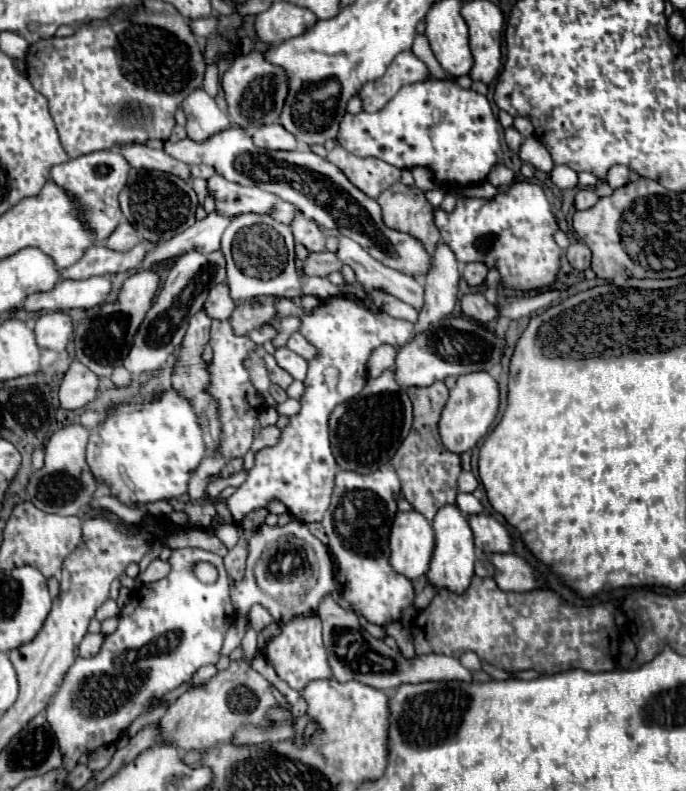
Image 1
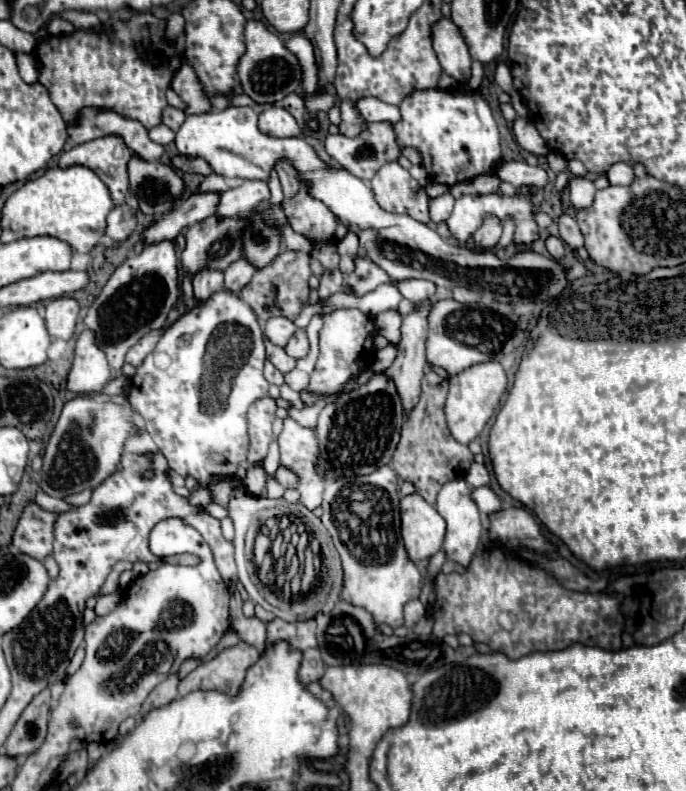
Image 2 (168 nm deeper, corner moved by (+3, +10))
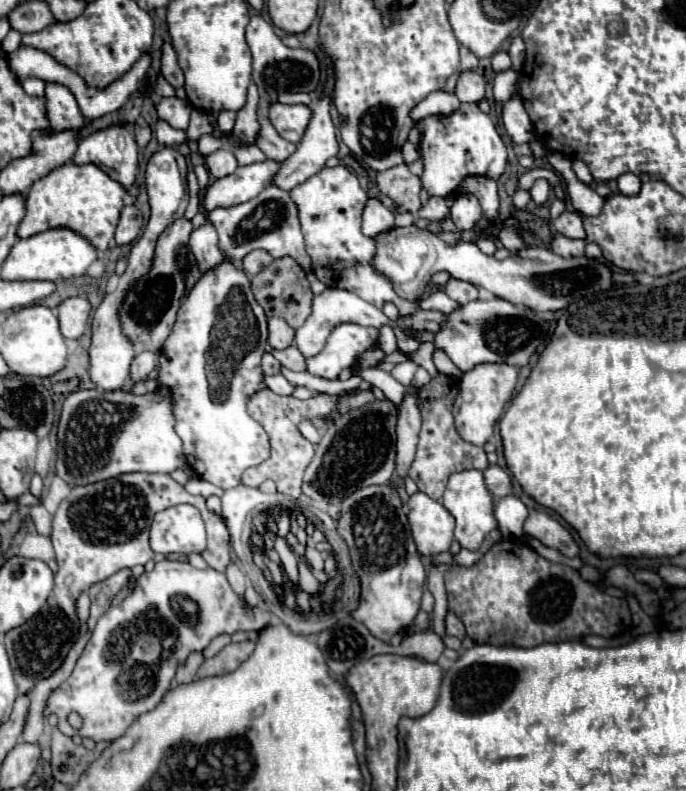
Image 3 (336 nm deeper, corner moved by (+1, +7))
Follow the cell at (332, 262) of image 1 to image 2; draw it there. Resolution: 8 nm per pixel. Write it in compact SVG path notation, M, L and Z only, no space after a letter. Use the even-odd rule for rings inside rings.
M282 249L270 265L266 265L254 273L250 283L242 289L242 299L254 309L254 313L258 313L258 317L262 321L276 317L276 315L282 315L282 317L288 317L290 321L294 321L308 301L310 275L312 275L310 257L306 253Z

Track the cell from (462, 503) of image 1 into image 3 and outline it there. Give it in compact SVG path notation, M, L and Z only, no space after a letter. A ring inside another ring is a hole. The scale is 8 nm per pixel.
M504 496L494 500L494 516L502 536L506 540L516 540L522 536L522 524L528 516L528 508L516 496Z

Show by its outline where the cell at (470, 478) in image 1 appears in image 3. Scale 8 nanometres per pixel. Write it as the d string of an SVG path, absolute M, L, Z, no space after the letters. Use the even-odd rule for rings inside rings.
M488 466L484 470L484 480L486 480L488 490L492 492L494 498L502 498L502 496L510 494L510 488L512 488L510 476L500 466Z

